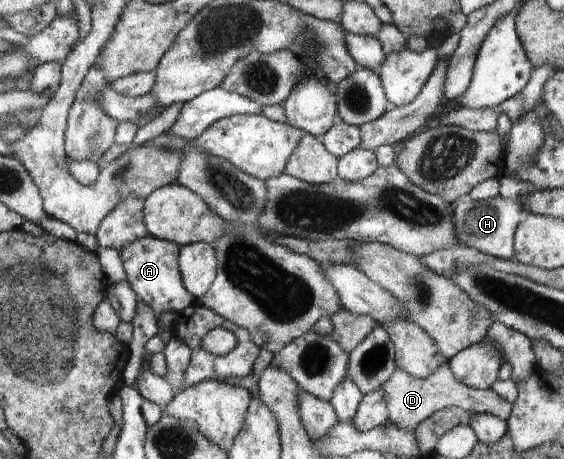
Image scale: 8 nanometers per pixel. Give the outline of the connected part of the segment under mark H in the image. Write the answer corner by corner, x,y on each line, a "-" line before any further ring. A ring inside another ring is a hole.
496,195
491,199
464,201
452,205
452,224
456,238
467,248
490,255
495,259
509,261
513,257
513,236
515,228
528,216
517,199
503,199

